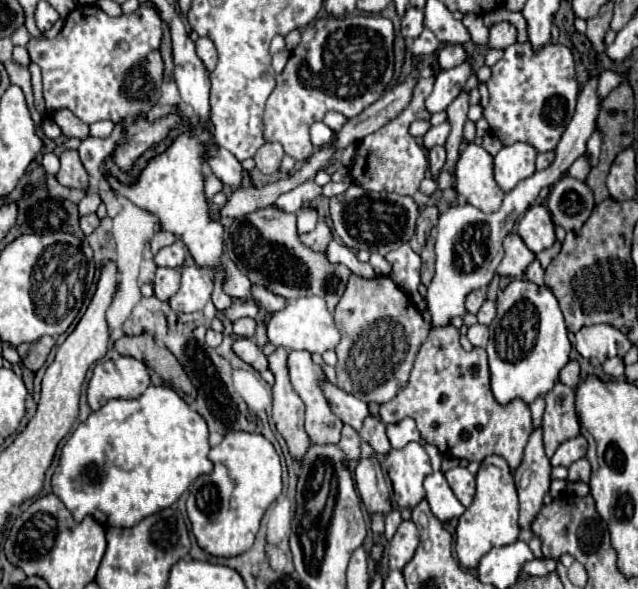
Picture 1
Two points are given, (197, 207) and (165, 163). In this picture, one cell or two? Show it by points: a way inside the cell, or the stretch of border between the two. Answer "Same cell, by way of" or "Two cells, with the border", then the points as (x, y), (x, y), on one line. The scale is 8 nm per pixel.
Same cell, by way of (179, 171)

